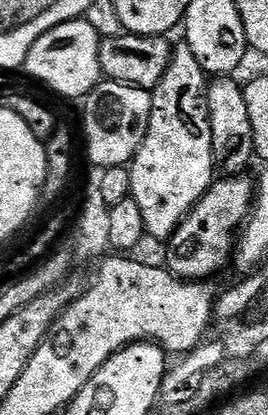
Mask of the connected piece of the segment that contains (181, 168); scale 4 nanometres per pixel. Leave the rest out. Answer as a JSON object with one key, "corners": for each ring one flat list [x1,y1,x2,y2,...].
{"corners":[[180,42,172,49,172,61,170,66,166,66,166,74,162,74,162,78,158,82,156,88,151,89,152,93,152,109,150,110,150,122,146,130,146,138,142,142,142,146,136,151,136,156,132,159,130,165,130,199,138,206,138,210,142,212,142,222,144,223,145,233,149,237,152,236,161,242,171,240,172,235,176,233,176,228,179,224,187,218,188,213,191,212,192,207,208,193,208,187,214,183,214,165,212,163,212,135,210,134,210,118,208,117,208,86,209,77,202,70,202,66,198,62,198,58,194,58,194,54,190,50,190,46,186,42]]}

